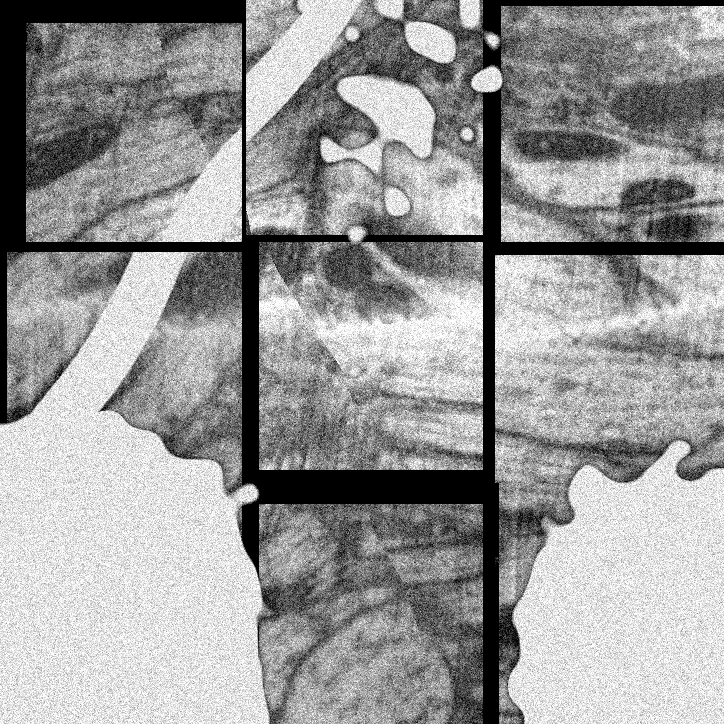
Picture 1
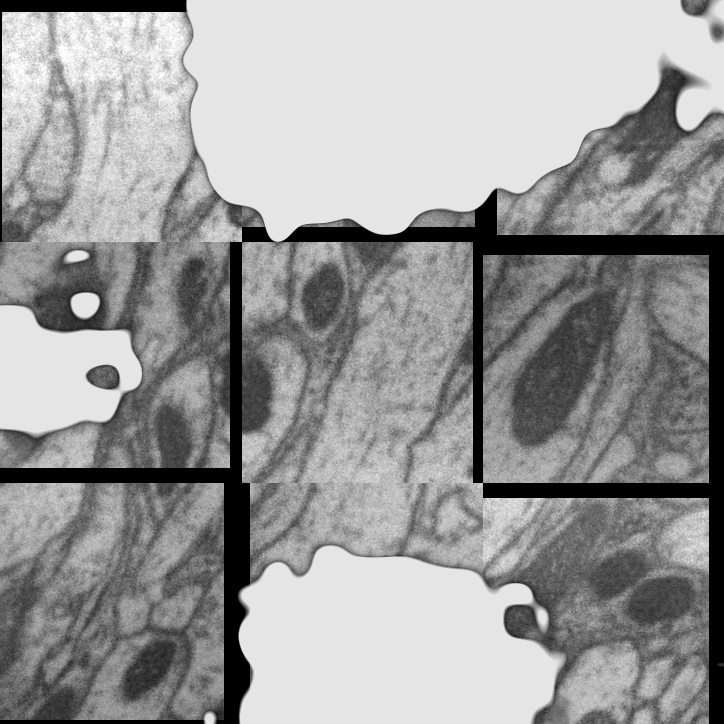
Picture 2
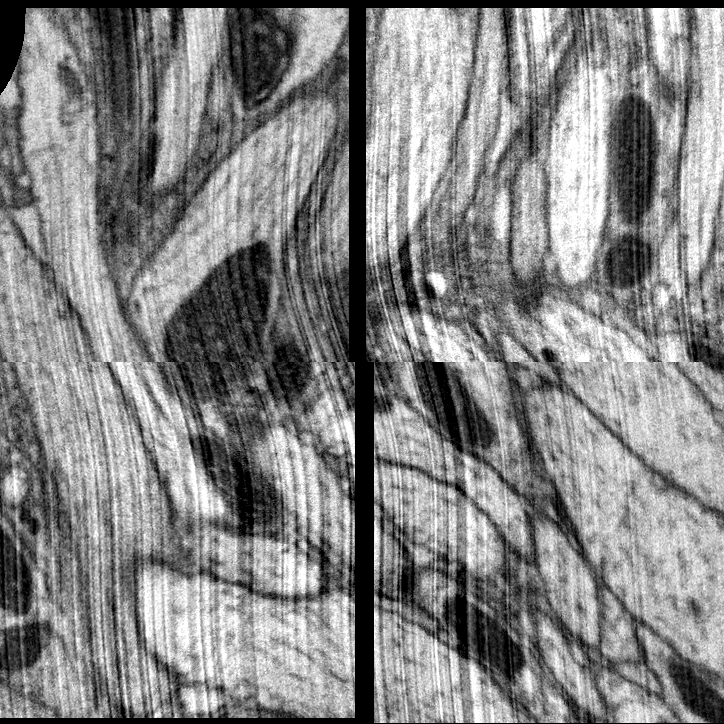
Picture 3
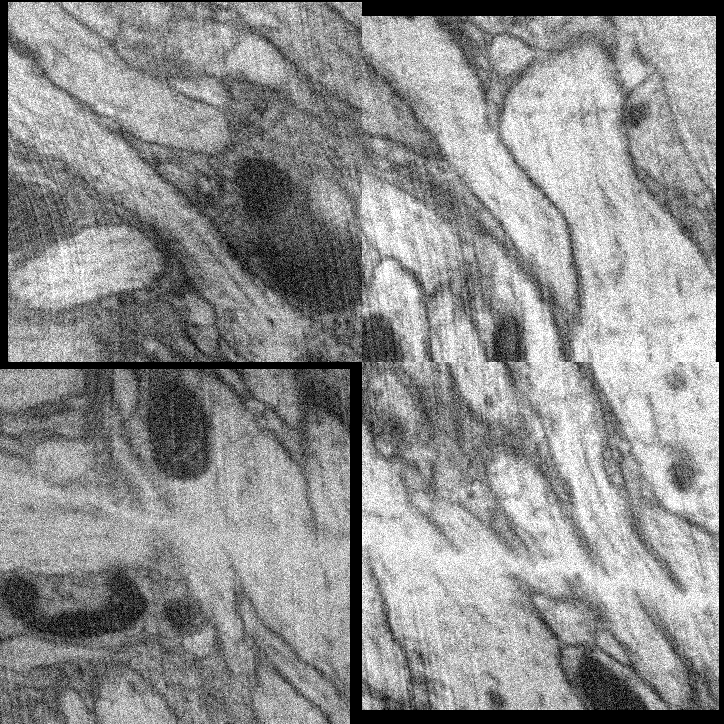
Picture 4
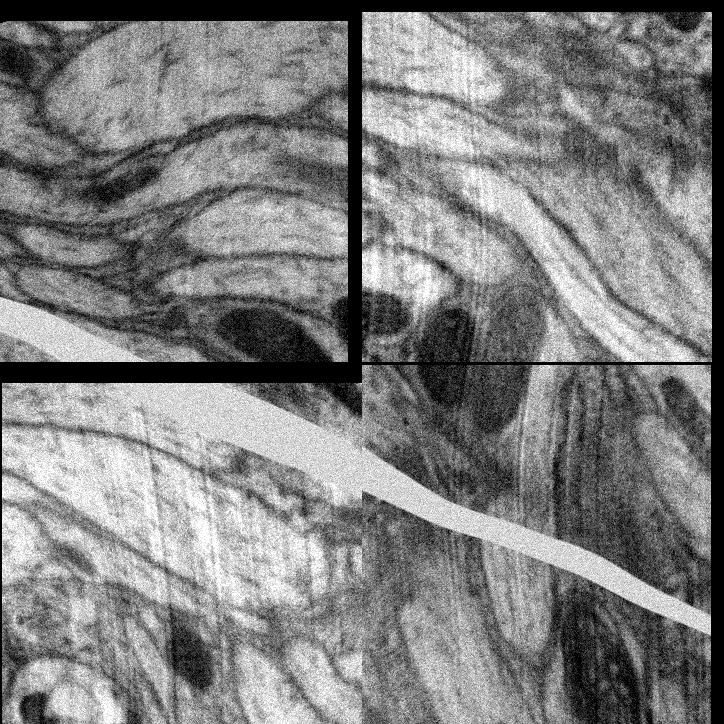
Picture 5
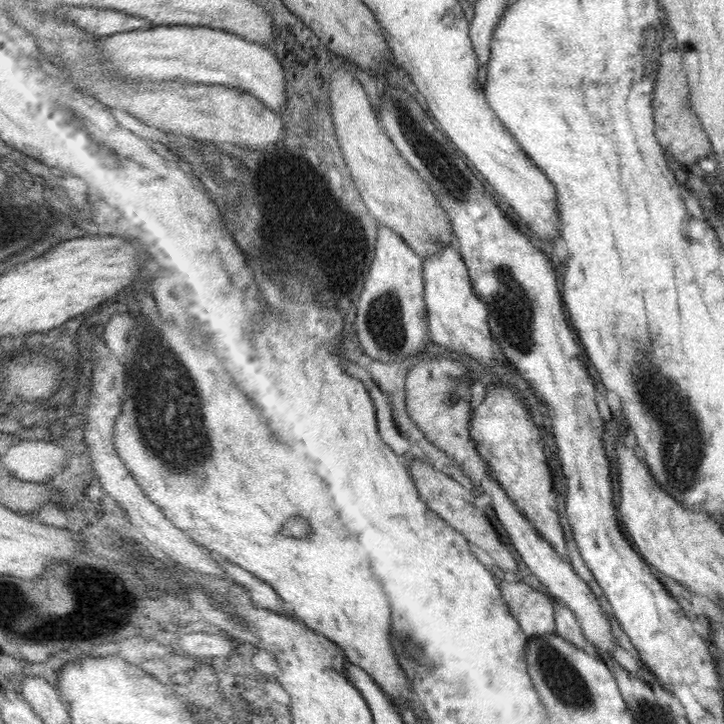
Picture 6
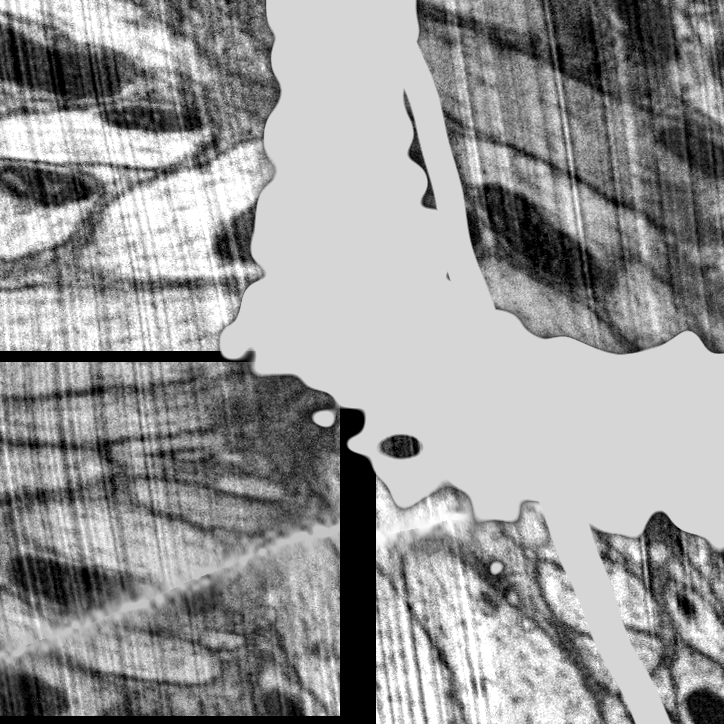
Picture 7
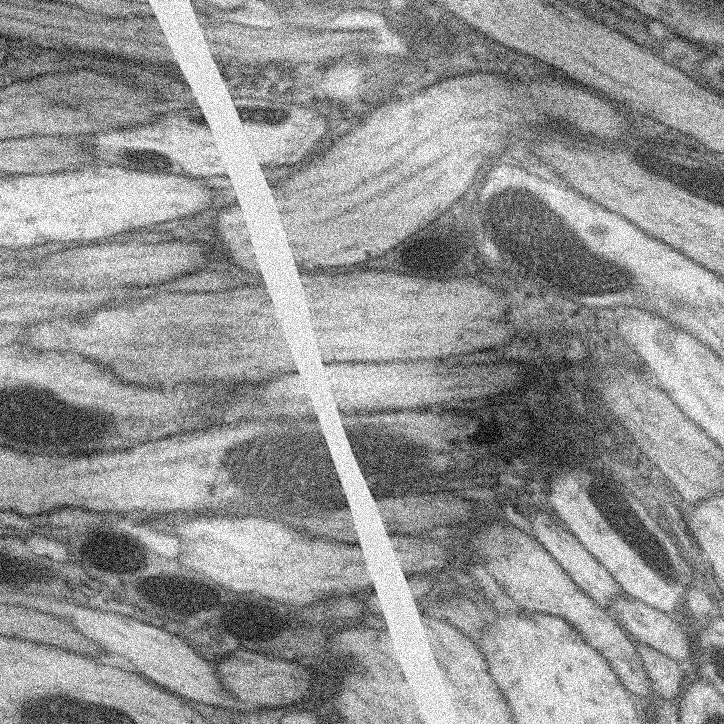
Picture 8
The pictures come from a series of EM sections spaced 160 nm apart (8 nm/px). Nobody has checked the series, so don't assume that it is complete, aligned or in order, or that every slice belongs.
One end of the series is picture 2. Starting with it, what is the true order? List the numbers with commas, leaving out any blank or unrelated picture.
2, 6, 4, 5, 3, 7, 1, 8

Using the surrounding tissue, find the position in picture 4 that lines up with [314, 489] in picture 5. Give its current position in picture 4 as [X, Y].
[297, 428]

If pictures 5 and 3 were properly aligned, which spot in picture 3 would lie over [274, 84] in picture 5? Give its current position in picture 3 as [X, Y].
[320, 599]

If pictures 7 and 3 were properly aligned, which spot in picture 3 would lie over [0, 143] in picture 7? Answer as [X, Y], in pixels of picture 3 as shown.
[206, 33]

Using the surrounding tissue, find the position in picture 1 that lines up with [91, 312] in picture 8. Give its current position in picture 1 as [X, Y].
[679, 378]

